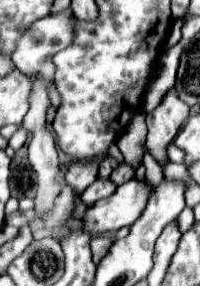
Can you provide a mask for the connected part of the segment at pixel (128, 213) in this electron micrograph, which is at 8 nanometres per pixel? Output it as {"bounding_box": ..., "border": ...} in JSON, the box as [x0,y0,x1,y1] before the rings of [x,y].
{"bounding_box":[83,179,149,237],"border":[[[131,179],[117,187],[111,197],[99,199],[95,205],[87,207],[83,221],[83,233],[97,237],[101,233],[115,233],[121,227],[133,225],[135,219],[143,213],[143,207],[149,199],[149,187],[143,181]]]}

